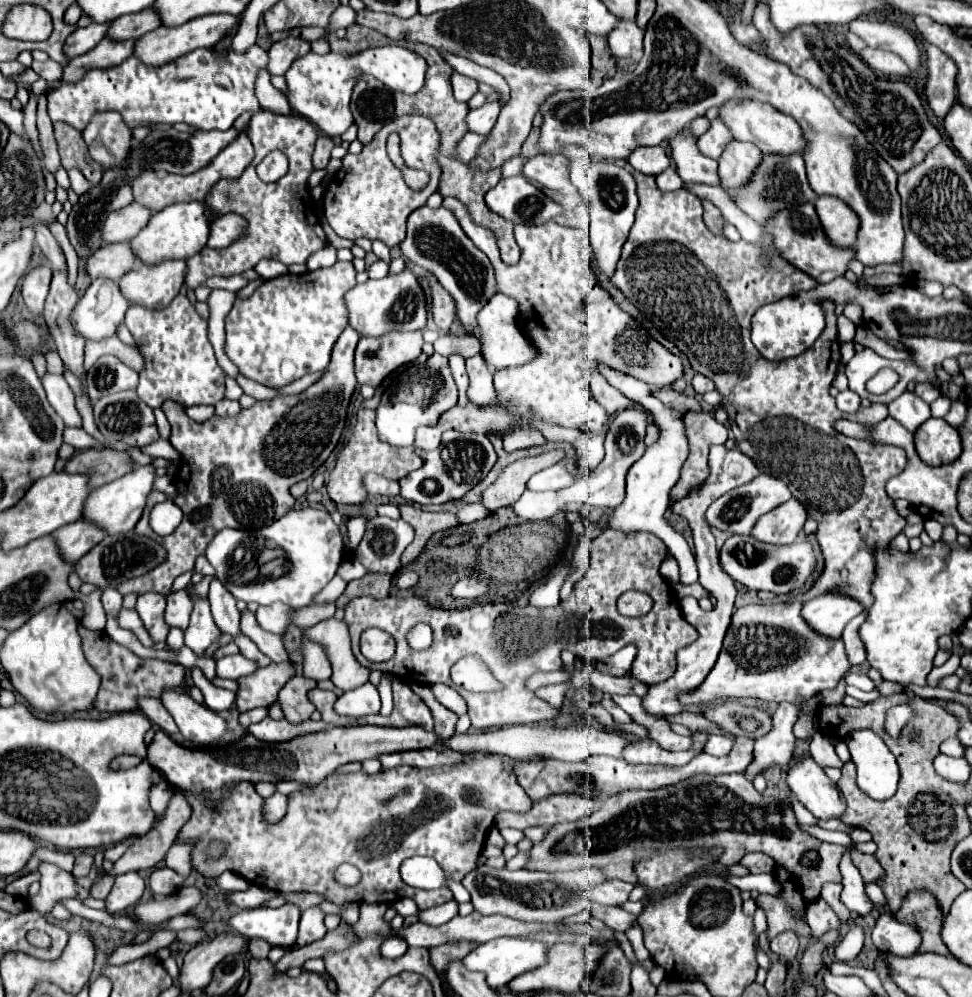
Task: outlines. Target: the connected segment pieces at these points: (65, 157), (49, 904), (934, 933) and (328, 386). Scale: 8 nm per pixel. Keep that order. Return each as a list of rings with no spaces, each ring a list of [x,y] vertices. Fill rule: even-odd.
[[[54,122],[54,134],[56,134],[62,166],[66,170],[78,166],[88,182],[92,182],[92,184],[100,182],[104,168],[98,166],[98,162],[92,162],[82,134],[78,130],[72,130],[72,126],[68,126],[64,122]]]
[[[40,864],[40,892],[32,898],[30,906],[40,914],[50,914],[56,904],[68,898],[78,898],[76,880],[70,872],[60,870],[54,864]]]
[[[910,892],[908,898],[904,900],[904,906],[898,910],[896,916],[900,918],[900,922],[912,922],[912,926],[920,930],[922,944],[920,944],[918,954],[934,952],[934,954],[952,958],[950,950],[944,946],[940,938],[944,918],[940,916],[940,908],[936,900],[928,892]]]
[[[348,326],[332,350],[332,360],[322,380],[300,394],[256,402],[252,408],[242,410],[238,418],[212,416],[206,422],[194,422],[178,402],[166,400],[162,404],[172,426],[170,444],[182,456],[180,468],[172,480],[180,488],[174,504],[184,512],[184,518],[170,536],[156,536],[150,528],[148,516],[156,504],[166,502],[166,496],[152,490],[144,514],[134,530],[158,540],[166,548],[168,558],[148,574],[122,582],[116,588],[122,596],[130,592],[138,596],[146,592],[170,594],[172,582],[180,574],[194,570],[196,558],[204,554],[208,542],[212,542],[220,530],[258,530],[260,526],[276,522],[294,508],[296,498],[292,498],[290,486],[310,478],[330,456],[342,434],[346,408],[356,386],[354,350],[358,340],[360,334]]]

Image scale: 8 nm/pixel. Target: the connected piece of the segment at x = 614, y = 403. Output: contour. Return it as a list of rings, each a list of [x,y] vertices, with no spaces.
[[[598,372],[592,374],[592,380],[590,380],[590,390],[596,398],[596,402],[600,406],[606,408],[608,414],[612,412],[622,412],[626,408],[640,408],[638,404],[632,404],[622,392],[618,392],[614,386],[610,386]]]

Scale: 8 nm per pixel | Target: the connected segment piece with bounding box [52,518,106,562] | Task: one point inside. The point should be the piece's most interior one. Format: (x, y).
(74, 540)

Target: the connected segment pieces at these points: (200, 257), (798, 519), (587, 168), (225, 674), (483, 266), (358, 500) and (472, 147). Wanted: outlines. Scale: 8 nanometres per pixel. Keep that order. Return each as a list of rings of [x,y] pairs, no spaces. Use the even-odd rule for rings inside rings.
[[[258,112],[250,118],[248,138],[252,140],[252,146],[256,150],[256,158],[252,164],[242,172],[240,178],[224,178],[216,182],[208,196],[206,206],[210,208],[212,216],[220,218],[226,212],[234,210],[240,214],[246,224],[246,236],[240,236],[236,242],[232,242],[226,248],[202,248],[198,254],[188,258],[188,272],[186,272],[186,286],[198,288],[206,282],[210,276],[234,276],[248,268],[254,268],[258,260],[262,258],[276,258],[286,266],[292,264],[304,264],[306,258],[326,246],[324,230],[318,222],[318,216],[312,208],[312,198],[308,190],[308,178],[314,172],[312,166],[312,150],[318,138],[318,128],[312,122],[306,122],[306,118],[298,114],[278,116],[272,112]],[[272,150],[280,150],[290,160],[290,170],[286,176],[282,176],[278,182],[266,184],[258,178],[256,166],[262,162],[266,154]]]
[[[790,498],[776,510],[764,514],[764,518],[756,522],[752,536],[770,544],[792,544],[806,520],[808,512],[804,510],[804,504],[796,498]]]
[[[572,146],[564,152],[570,160],[570,182],[578,188],[582,198],[590,208],[590,242],[594,260],[598,266],[600,276],[606,282],[612,282],[616,272],[616,262],[620,258],[620,248],[628,238],[628,232],[634,224],[634,212],[638,206],[636,184],[628,170],[608,164],[604,160],[590,160],[588,154],[580,146]]]
[[[222,656],[216,660],[218,678],[242,678],[252,674],[258,668],[256,662],[250,662],[244,656]]]
[[[422,206],[414,210],[408,216],[408,234],[404,242],[400,242],[400,250],[406,256],[406,260],[422,266],[424,270],[430,270],[442,288],[454,298],[456,310],[458,310],[458,320],[466,328],[470,336],[476,336],[482,340],[480,326],[476,322],[478,312],[482,310],[484,302],[488,302],[496,292],[496,278],[494,278],[494,268],[490,260],[486,258],[484,252],[480,252],[472,240],[464,234],[460,224],[456,222],[456,216],[452,210],[440,206],[440,208],[430,208]]]
[[[364,408],[358,410],[358,422],[354,426],[354,432],[350,440],[346,442],[346,446],[342,448],[338,462],[336,462],[336,470],[330,474],[330,480],[326,484],[328,496],[336,504],[362,504],[368,498],[368,492],[364,492],[364,476],[368,472],[380,474],[388,480],[400,480],[408,476],[412,470],[422,466],[422,460],[416,454],[416,448],[394,448],[394,446],[380,442],[376,434],[374,418],[376,418],[374,410],[364,410]]]
[[[468,132],[462,140],[460,140],[460,146],[456,146],[456,154],[462,162],[472,162],[472,158],[476,158],[476,154],[480,154],[480,146],[482,142],[488,140],[490,134],[472,134]]]

